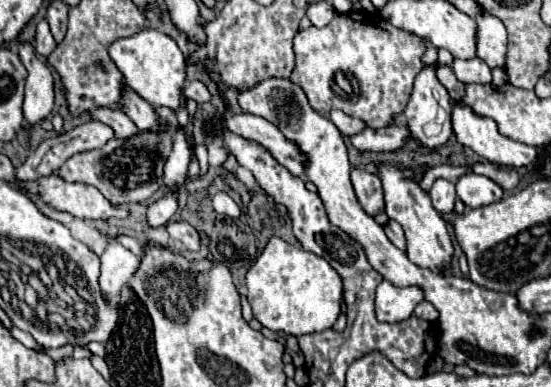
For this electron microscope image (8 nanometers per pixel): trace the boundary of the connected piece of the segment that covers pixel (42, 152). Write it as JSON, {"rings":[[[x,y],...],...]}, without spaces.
{"rings":[[[94,120],[82,126],[76,126],[70,132],[58,134],[54,138],[44,140],[22,166],[16,168],[16,176],[20,180],[36,180],[36,176],[50,176],[56,172],[72,154],[102,148],[114,132],[110,126]]]}

